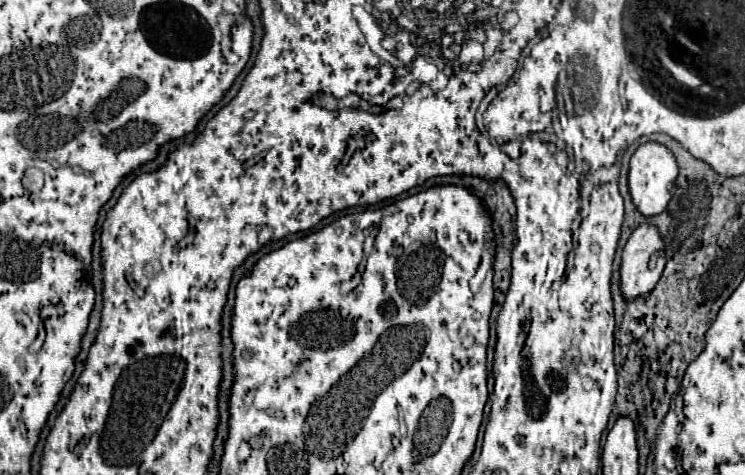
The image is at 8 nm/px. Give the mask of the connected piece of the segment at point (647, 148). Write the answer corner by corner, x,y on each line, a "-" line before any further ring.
645,143
633,153
629,163
629,193
633,205
639,209
643,217
653,217
665,211
675,191
675,179
677,179
677,163
673,153
667,147
659,143

